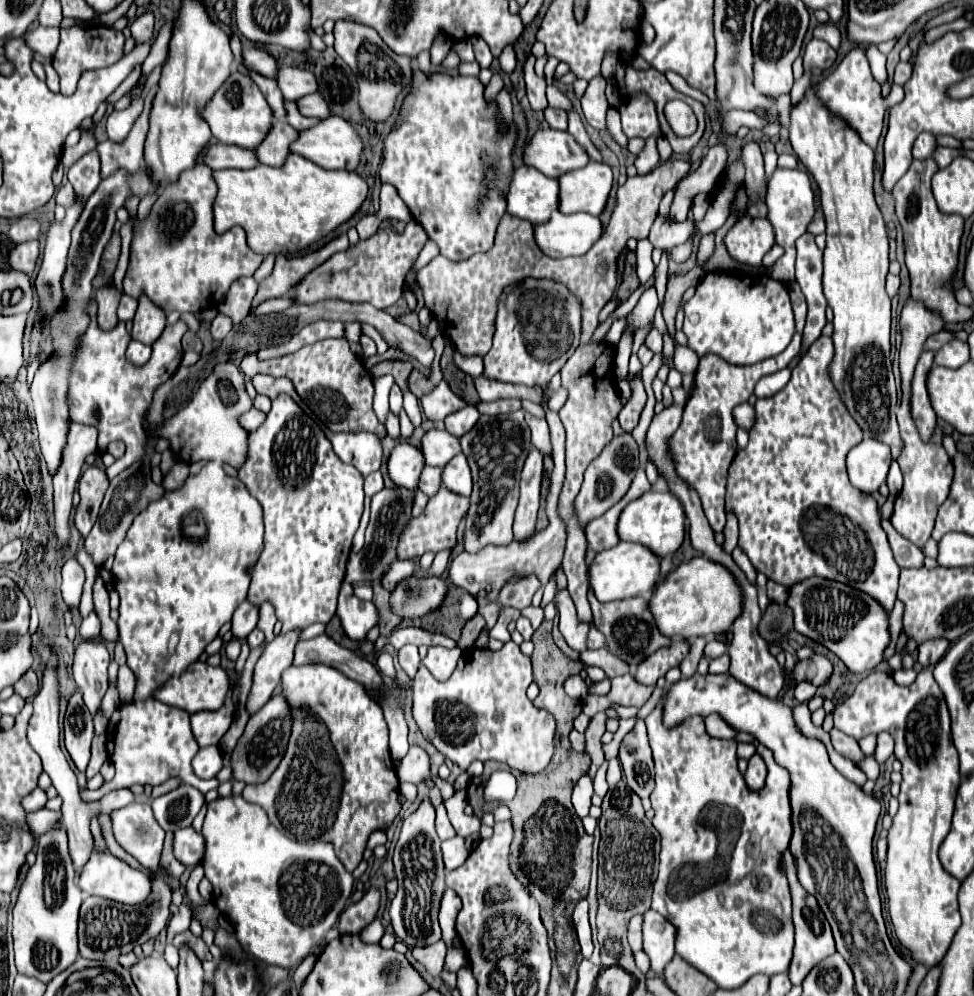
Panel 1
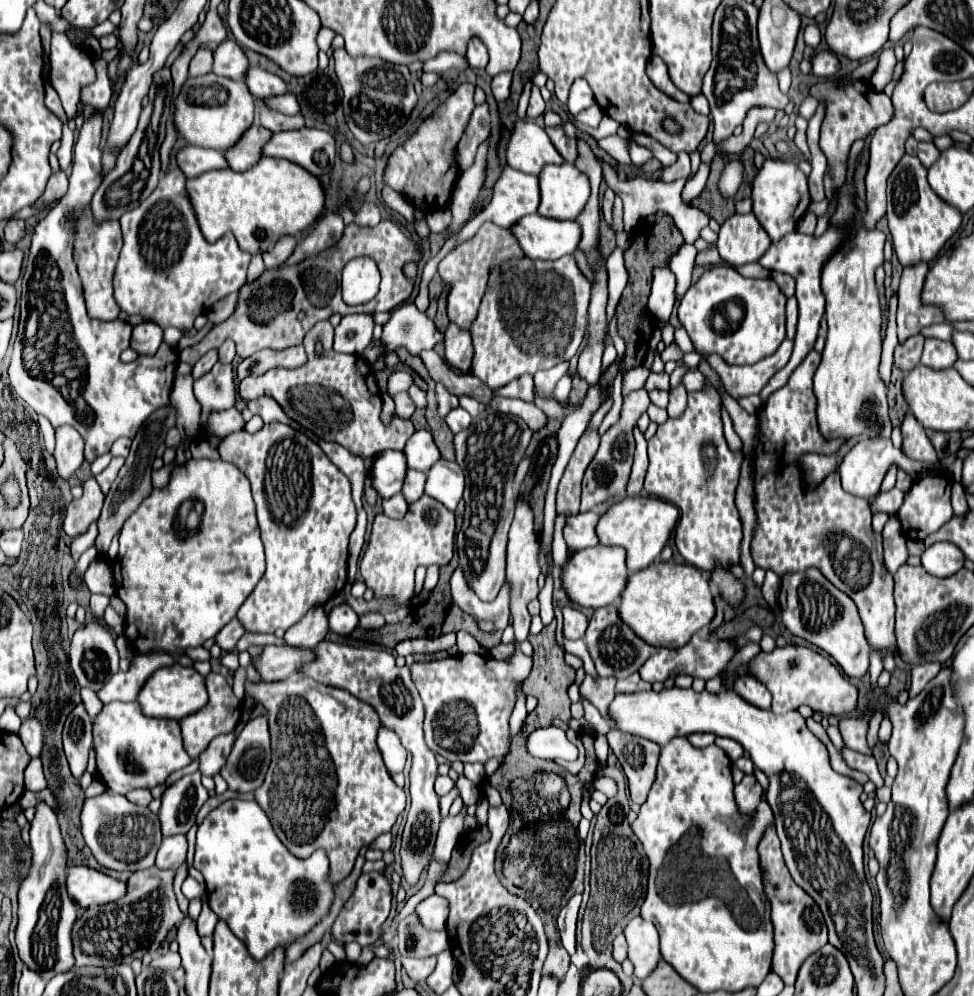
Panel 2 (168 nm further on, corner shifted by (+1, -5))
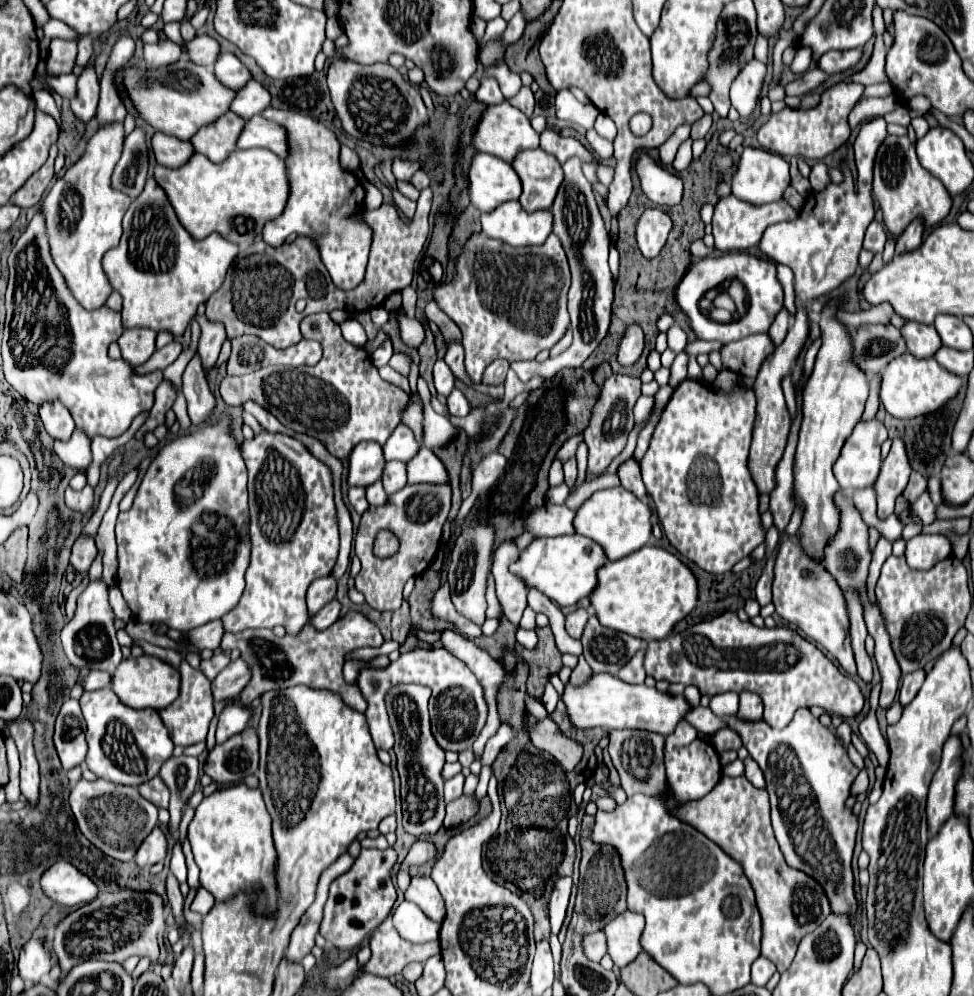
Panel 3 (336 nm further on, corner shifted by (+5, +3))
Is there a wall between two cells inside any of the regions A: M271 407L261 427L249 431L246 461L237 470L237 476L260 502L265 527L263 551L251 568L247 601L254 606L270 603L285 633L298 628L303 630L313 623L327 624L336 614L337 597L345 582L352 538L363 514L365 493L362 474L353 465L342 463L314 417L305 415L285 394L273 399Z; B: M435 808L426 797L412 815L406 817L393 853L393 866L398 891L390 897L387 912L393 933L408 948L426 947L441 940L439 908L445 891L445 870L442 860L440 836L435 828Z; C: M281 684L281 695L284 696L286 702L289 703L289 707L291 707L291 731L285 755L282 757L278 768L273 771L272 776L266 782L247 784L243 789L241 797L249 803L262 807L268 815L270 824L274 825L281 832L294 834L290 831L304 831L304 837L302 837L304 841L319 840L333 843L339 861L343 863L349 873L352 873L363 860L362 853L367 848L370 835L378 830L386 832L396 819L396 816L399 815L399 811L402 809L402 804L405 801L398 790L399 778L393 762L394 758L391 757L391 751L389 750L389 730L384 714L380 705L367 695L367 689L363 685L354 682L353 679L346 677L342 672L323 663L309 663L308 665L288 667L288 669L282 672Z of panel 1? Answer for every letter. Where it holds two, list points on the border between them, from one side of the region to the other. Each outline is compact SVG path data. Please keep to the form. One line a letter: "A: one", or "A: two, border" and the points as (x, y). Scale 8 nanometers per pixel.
A: one
B: one
C: one

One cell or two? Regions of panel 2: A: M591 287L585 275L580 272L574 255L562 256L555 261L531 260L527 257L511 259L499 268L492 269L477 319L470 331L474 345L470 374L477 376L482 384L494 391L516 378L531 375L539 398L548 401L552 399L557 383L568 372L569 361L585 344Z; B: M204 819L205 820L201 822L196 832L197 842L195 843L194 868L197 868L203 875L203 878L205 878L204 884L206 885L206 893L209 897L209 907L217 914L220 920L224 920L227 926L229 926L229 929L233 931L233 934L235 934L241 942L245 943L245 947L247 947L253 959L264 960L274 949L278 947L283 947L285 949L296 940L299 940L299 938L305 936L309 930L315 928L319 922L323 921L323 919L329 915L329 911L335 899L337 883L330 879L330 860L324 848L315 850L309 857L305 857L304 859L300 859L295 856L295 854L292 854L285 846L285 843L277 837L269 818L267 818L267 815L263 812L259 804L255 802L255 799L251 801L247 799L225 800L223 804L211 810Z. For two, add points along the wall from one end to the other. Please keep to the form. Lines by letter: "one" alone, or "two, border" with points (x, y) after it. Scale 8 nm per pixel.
A: two, border (568, 361), (561, 362), (549, 369), (537, 371), (534, 376)
B: one

